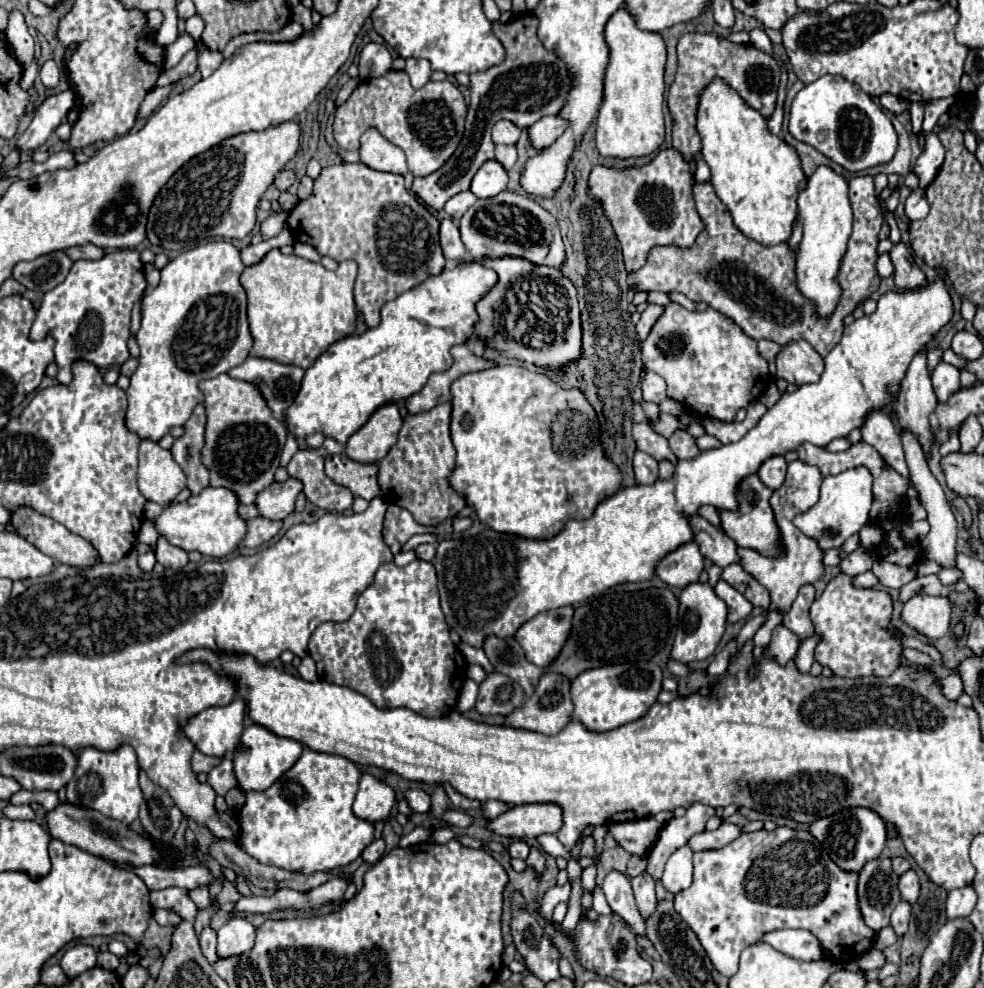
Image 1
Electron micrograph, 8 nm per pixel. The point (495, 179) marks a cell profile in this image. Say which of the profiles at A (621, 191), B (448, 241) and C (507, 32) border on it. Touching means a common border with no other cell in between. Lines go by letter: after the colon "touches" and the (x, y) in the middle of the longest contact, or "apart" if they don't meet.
A: apart
B: apart
C: touches (478, 169)

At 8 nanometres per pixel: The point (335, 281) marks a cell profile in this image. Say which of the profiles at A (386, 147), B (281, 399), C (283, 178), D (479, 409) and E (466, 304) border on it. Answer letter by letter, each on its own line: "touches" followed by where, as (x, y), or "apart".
A: apart
B: touches (277, 361)
C: apart
D: apart
E: touches (327, 350)

